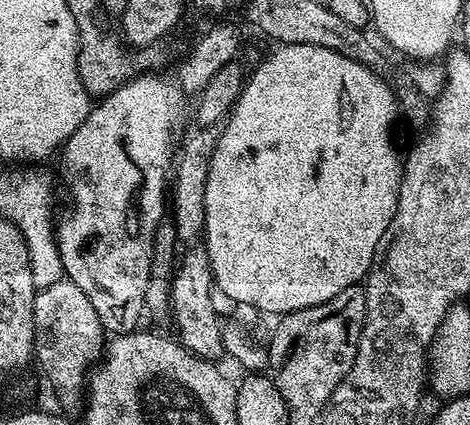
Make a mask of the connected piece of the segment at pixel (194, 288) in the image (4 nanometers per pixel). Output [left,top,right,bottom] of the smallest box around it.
[170,246,225,361]

